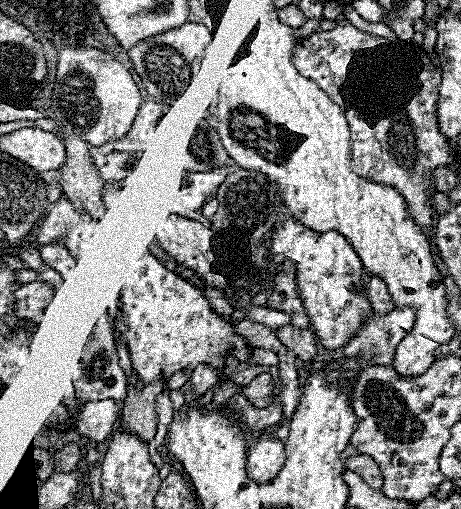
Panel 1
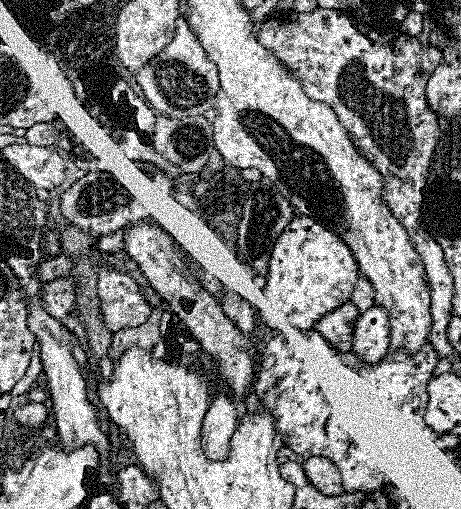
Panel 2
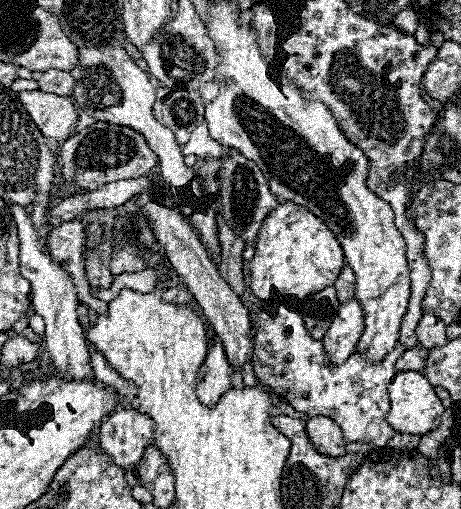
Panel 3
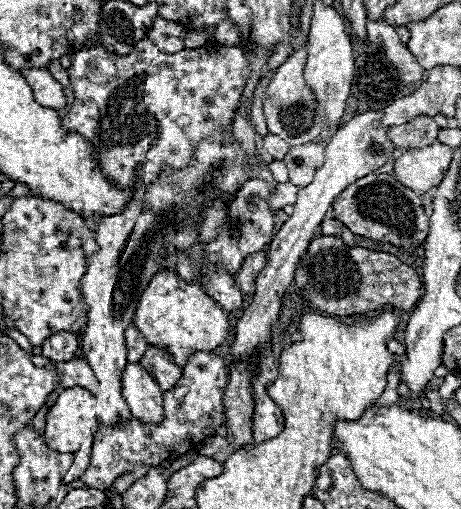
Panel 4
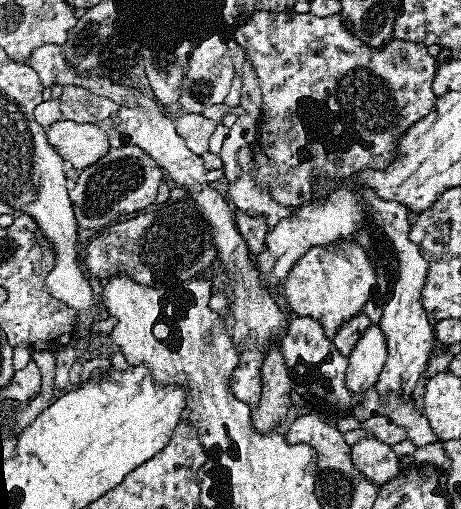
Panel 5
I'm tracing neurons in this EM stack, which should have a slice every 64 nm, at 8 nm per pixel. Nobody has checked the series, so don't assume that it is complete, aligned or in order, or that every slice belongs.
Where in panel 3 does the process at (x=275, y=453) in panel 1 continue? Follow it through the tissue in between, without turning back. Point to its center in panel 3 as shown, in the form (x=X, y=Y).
(x=213, y=380)

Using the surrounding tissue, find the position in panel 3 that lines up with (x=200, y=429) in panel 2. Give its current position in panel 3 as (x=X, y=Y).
(x=196, y=381)

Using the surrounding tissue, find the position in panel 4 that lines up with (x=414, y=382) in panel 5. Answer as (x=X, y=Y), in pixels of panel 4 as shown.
(x=98, y=426)

